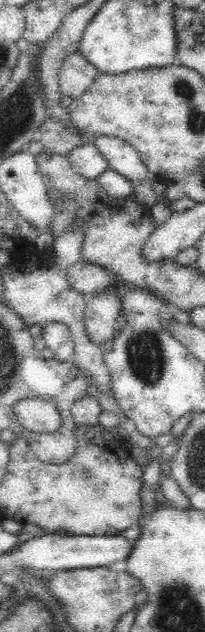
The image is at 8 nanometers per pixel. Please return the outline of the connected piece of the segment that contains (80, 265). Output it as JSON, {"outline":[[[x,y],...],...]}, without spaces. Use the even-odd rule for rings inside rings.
{"outline":[[[81,260],[67,268],[67,281],[74,290],[90,297],[110,287],[110,272],[103,266]]]}

